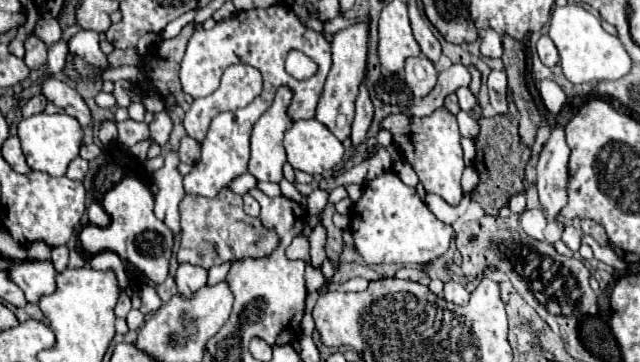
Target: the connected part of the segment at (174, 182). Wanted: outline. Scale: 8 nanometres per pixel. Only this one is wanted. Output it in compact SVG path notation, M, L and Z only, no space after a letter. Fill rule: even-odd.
M169 150L165 154L165 166L157 172L153 172L153 182L159 186L159 192L155 196L155 216L163 220L173 234L179 234L179 202L185 196L183 188L183 176L179 174L179 152Z

